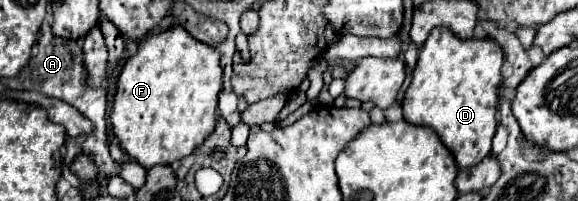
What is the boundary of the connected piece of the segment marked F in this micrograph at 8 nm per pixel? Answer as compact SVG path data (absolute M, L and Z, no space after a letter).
M172 26L158 34L148 34L138 42L138 52L130 56L118 76L112 102L110 124L124 152L150 170L156 164L174 164L192 154L216 124L218 92L222 90L222 66L216 48L192 38L184 26Z

